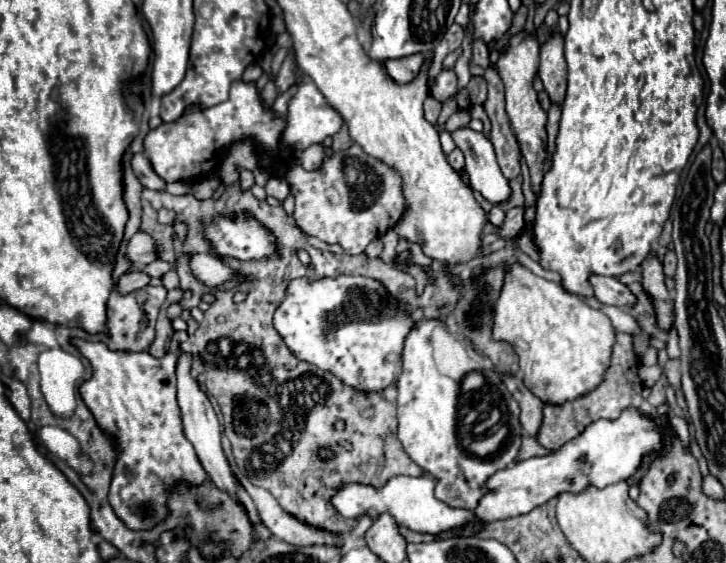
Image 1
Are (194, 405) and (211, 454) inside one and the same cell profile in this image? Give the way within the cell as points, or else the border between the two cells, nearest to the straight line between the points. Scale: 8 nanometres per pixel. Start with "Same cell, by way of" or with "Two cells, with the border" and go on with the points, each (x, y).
Same cell, by way of (202, 430)

